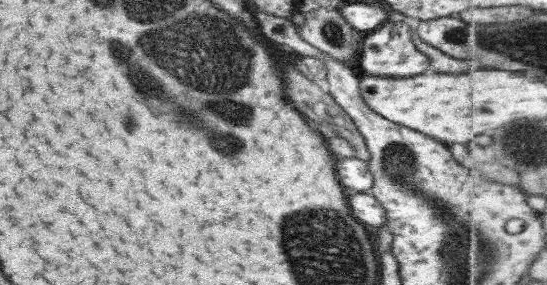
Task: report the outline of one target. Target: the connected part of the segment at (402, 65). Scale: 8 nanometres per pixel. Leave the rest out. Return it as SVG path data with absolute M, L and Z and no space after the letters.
M405 21L384 22L380 27L375 28L372 34L365 37L362 44L363 50L357 62L361 62L361 68L367 74L375 76L415 76L430 71L430 60L426 54L415 50L415 43L412 40L412 30Z

